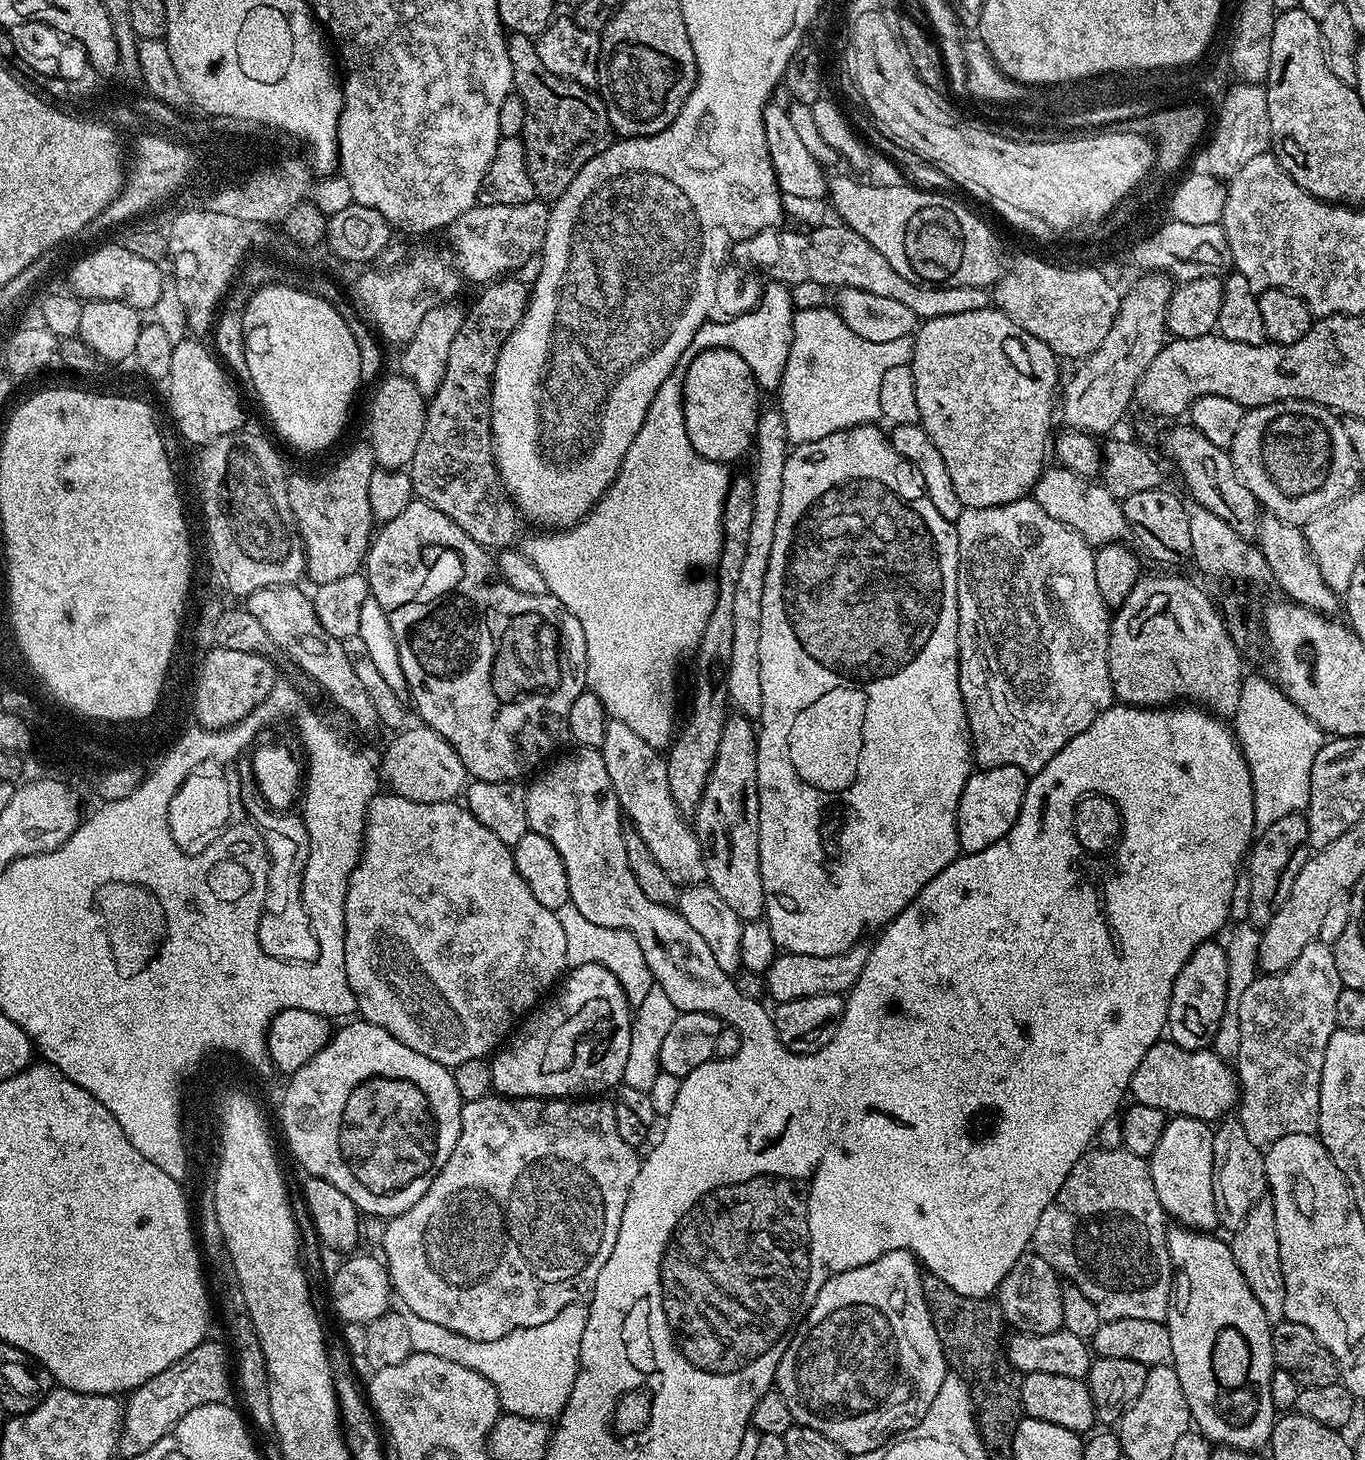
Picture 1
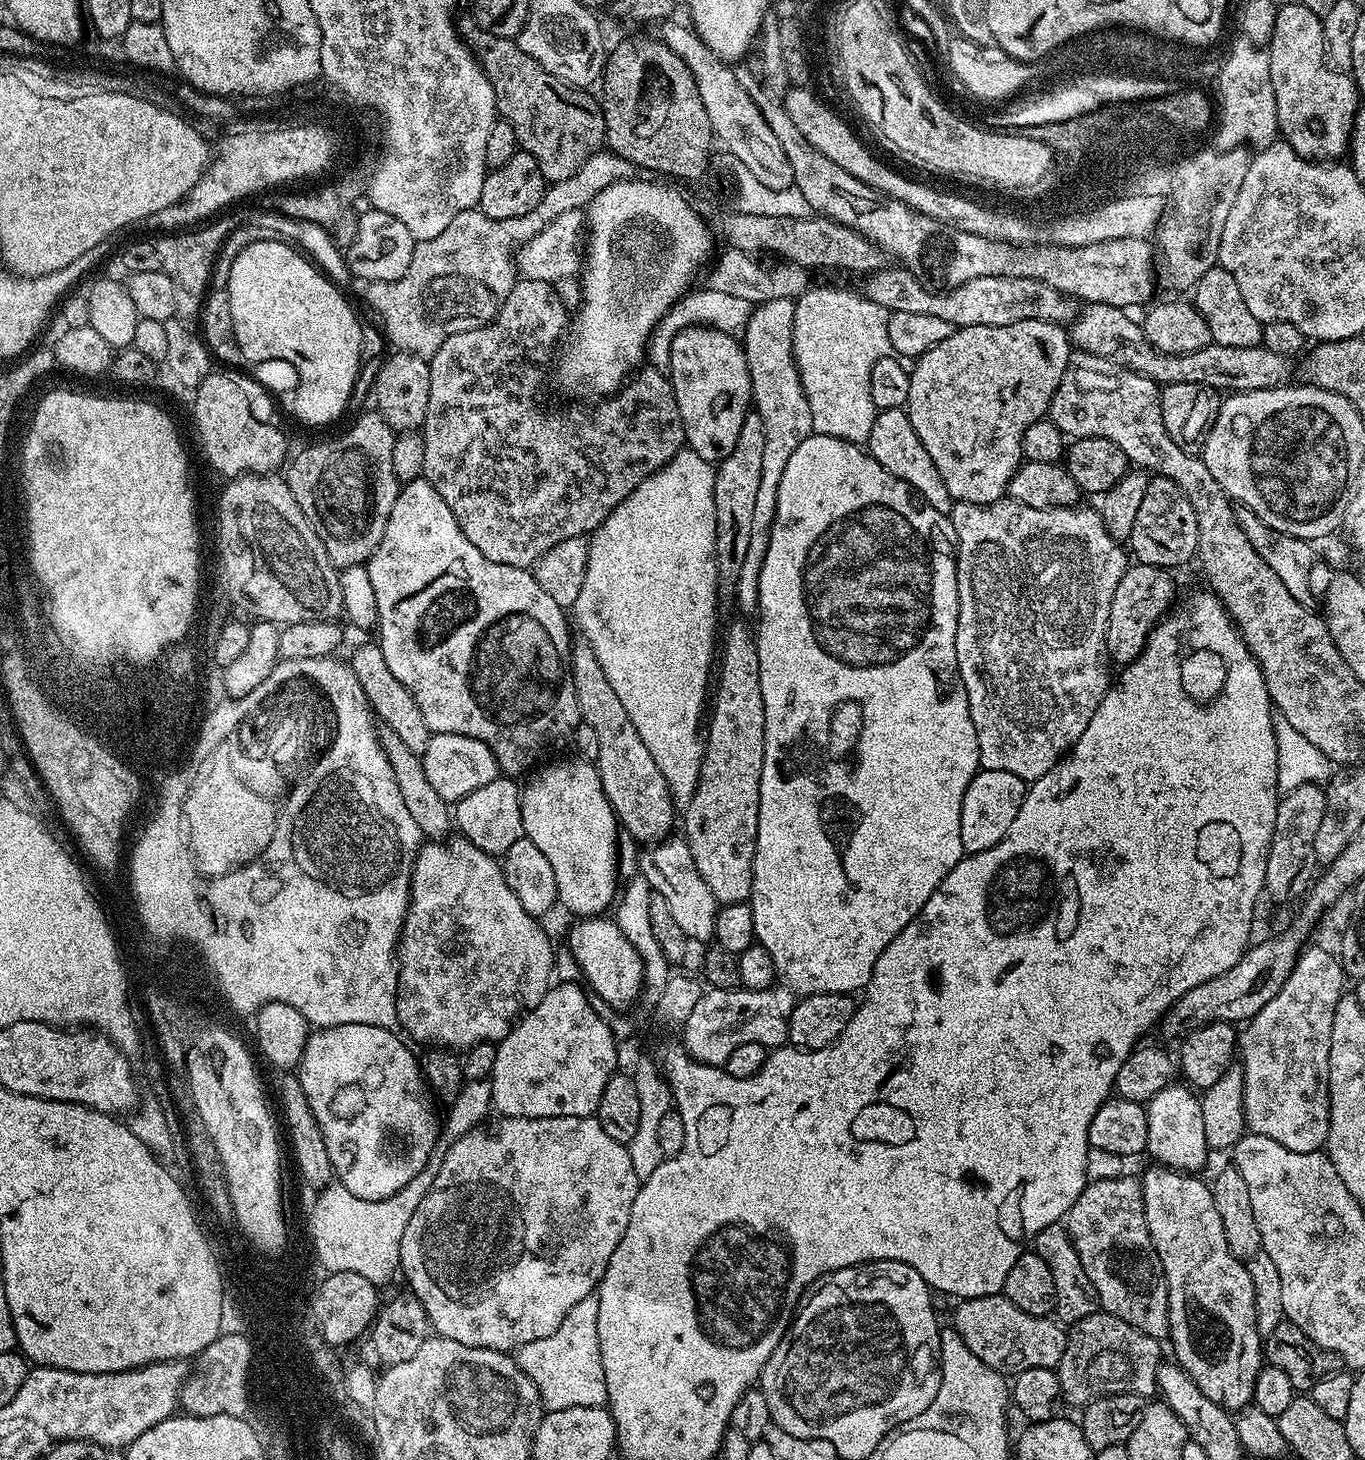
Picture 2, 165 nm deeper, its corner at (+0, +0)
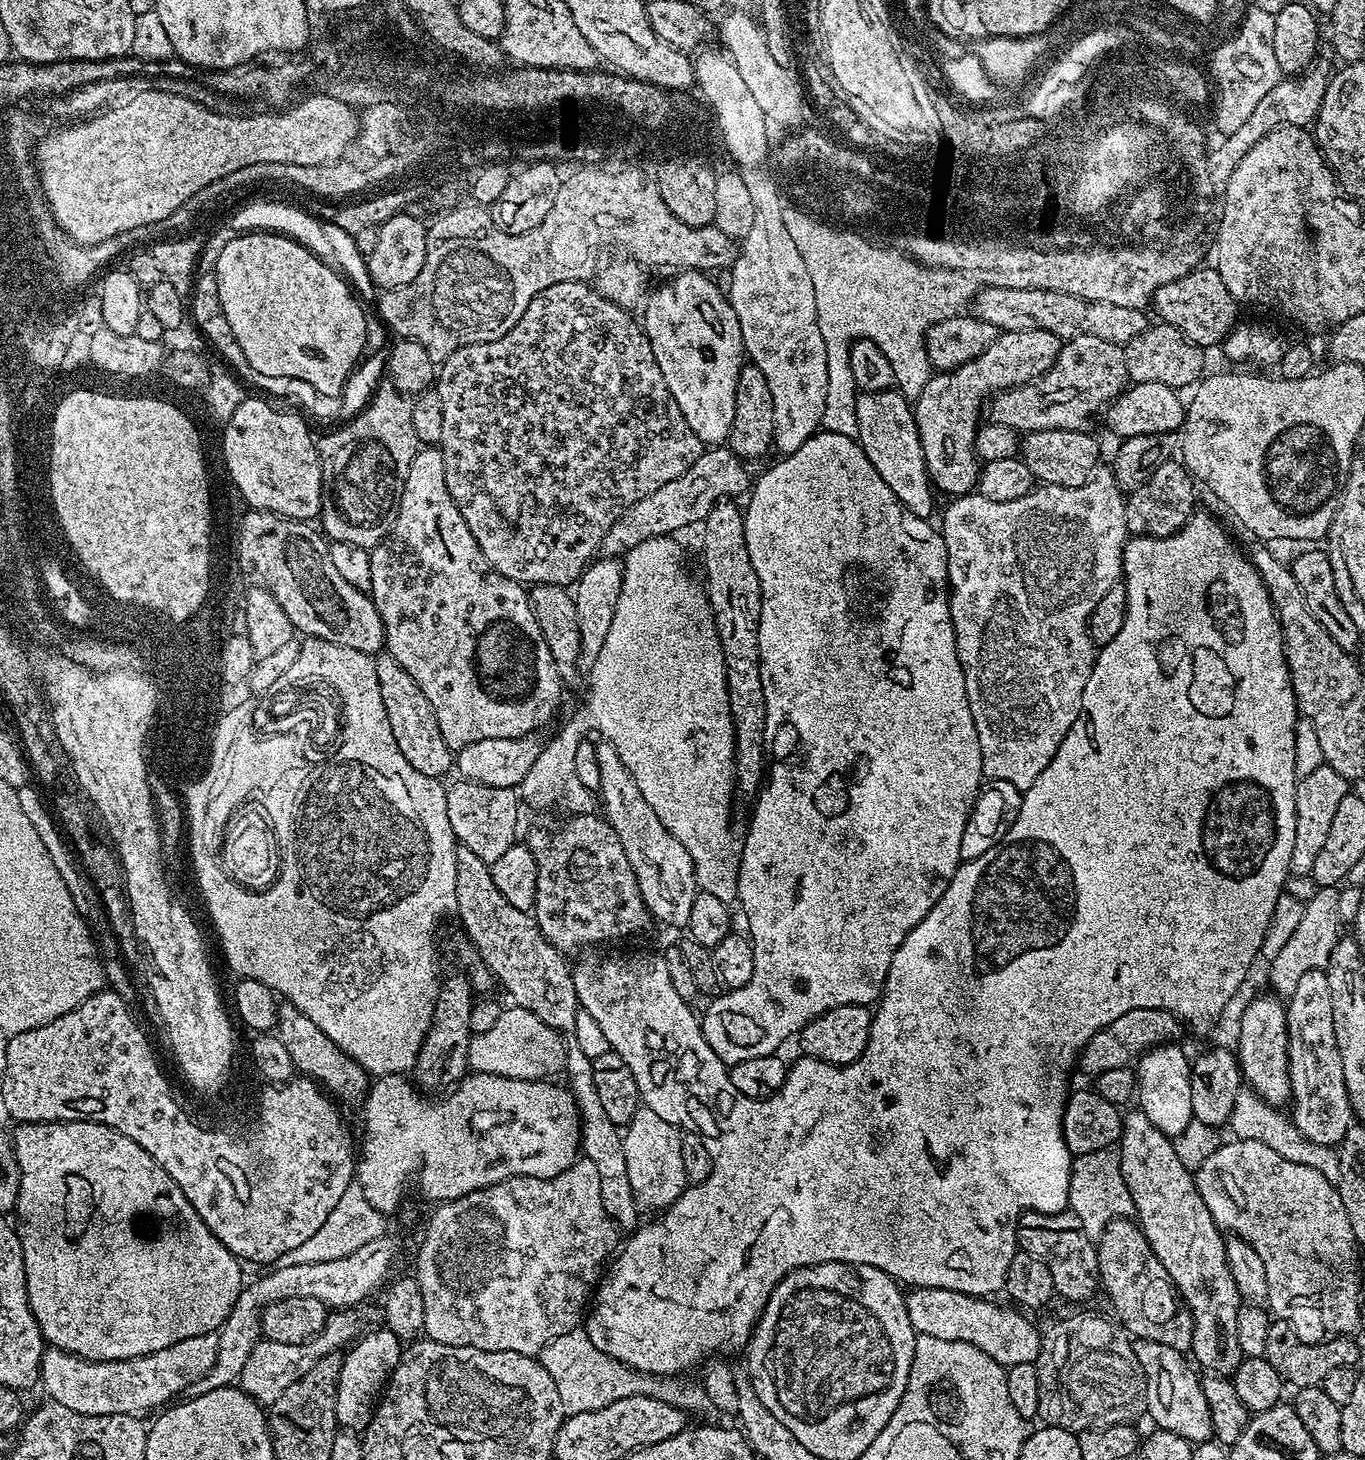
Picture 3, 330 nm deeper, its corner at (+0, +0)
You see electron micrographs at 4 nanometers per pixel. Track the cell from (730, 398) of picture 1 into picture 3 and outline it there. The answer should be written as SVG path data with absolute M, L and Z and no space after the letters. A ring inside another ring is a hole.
M680 270L673 276L676 277L669 284L649 291L643 305L642 327L652 343L654 358L658 358L658 370L662 370L670 394L674 394L674 402L678 402L678 410L682 410L682 418L686 418L690 430L698 434L701 445L720 446L727 441L734 422L734 390L738 386L738 374L746 363L741 327L725 289L719 288L711 275Z

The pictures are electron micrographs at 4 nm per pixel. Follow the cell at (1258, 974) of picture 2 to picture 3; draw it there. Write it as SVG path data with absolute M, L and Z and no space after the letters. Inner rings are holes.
M1129 1010L1122 1018L1114 1018L1110 1026L1102 1026L1084 1043L1078 1057L1079 1071L1084 1071L1089 1078L1105 1074L1106 1070L1116 1070L1118 1067L1129 1067L1139 1061L1144 1053L1157 1048L1160 1044L1171 1044L1179 1041L1181 1021L1172 1012L1166 1010Z

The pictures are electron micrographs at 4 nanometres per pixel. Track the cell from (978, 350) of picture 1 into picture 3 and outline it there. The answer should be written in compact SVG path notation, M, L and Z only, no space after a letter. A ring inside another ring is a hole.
M1050 330L1000 332L978 358L951 372L937 371L928 376L925 389L914 401L914 411L926 470L937 493L945 492L948 498L955 498L967 496L977 487L982 461L976 456L975 436L986 401L995 393L1030 382L1050 370L1061 343L1060 337L1050 334Z

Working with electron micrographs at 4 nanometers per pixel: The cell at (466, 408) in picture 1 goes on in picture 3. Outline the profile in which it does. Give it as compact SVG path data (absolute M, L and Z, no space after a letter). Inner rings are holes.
M582 280L558 282L539 292L530 306L526 306L526 314L522 314L502 338L462 346L439 365L434 390L438 398L442 398L442 438L438 447L446 466L446 490L450 490L450 498L454 498L458 514L462 514L466 526L470 526L470 534L474 534L474 542L478 542L486 562L498 574L514 582L525 586L575 585L599 553L602 538L606 538L606 532L614 526L616 519L630 506L646 498L646 494L654 494L658 486L674 482L698 462L702 451L698 434L694 434L686 418L682 418L682 410L678 410L678 402L674 402L674 394L670 394L662 370L658 370L652 343L644 333L641 321L632 315L629 309L600 295L591 283Z

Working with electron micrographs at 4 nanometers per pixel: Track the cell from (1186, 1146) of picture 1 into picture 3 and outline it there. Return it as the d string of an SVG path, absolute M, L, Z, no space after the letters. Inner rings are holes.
M1179 1043L1160 1044L1157 1048L1151 1048L1150 1051L1144 1053L1135 1065L1135 1095L1140 1096L1139 1111L1146 1114L1146 1118L1150 1118L1150 1122L1154 1122L1154 1126L1158 1126L1158 1130L1162 1130L1162 1134L1175 1138L1182 1135L1190 1123L1192 1118L1192 1107L1190 1106L1190 1074L1192 1073L1192 1065L1190 1056L1180 1049Z

